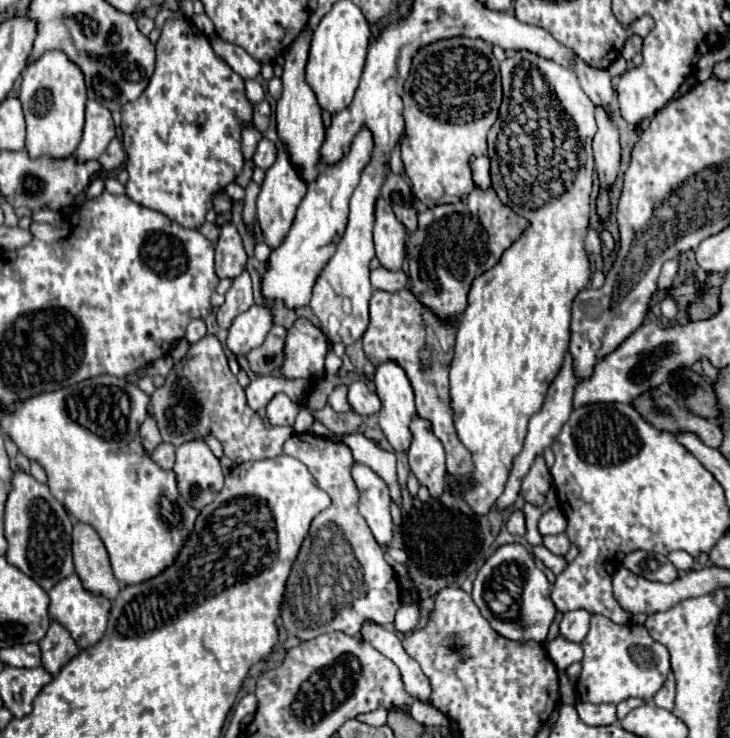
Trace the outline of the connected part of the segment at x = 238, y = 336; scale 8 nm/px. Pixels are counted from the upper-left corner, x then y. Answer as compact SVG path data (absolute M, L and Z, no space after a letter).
M253 304L247 312L239 314L227 334L225 346L235 354L235 356L245 356L253 348L259 348L273 326L271 314L265 306Z

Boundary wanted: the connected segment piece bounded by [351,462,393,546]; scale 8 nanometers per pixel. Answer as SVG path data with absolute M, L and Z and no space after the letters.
M353 462L351 476L359 490L359 512L367 520L375 540L385 546L393 538L393 520L389 514L389 486L379 474L361 462Z

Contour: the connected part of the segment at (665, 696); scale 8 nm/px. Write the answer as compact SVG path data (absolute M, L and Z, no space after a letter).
M669 674L665 684L661 686L661 690L653 696L653 704L657 704L659 708L665 708L665 710L671 710L673 698L675 698L675 676Z

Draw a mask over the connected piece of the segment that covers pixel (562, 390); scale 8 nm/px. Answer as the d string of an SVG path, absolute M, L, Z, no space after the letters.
M567 352L567 354L565 354L565 362L563 362L559 374L555 376L555 380L551 382L551 386L549 386L549 390L547 390L547 398L545 398L543 408L529 420L529 432L527 432L527 438L525 438L525 446L523 446L521 454L513 460L513 470L511 470L511 474L509 474L505 492L503 492L503 494L499 496L499 500L497 500L497 508L505 510L505 508L509 508L509 506L515 504L517 494L519 494L519 488L521 488L521 480L523 480L523 476L529 472L529 468L531 468L535 456L543 454L543 450L553 444L553 438L559 434L559 428L563 428L563 424L567 422L567 416L569 416L571 410L573 410L573 392L575 392L575 384L577 384L577 382L579 382L579 378L575 376L573 356Z

